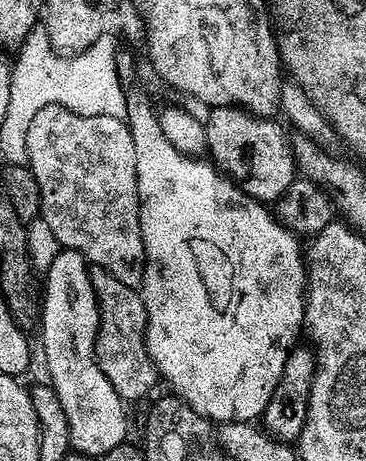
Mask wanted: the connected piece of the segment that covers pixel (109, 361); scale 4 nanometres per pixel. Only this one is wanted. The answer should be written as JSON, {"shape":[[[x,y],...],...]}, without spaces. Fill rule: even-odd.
{"shape":[[[95,266],[89,267],[88,277],[94,286],[96,301],[100,307],[100,325],[96,335],[96,361],[110,378],[110,386],[126,402],[140,400],[155,384],[158,384],[158,373],[154,362],[149,358],[144,341],[144,327],[148,319],[139,291],[114,278],[106,270]]]}

